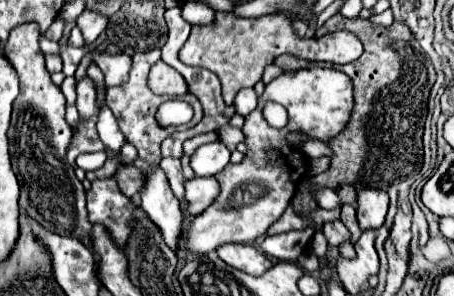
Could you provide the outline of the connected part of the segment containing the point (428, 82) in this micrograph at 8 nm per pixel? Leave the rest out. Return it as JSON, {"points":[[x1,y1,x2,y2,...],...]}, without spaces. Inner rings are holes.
{"points":[[331,16,319,30,315,36,325,36,333,30,349,30,353,32,365,46,365,52,361,54,359,60,351,62,351,64,329,64,335,70,345,72,355,86,355,106,353,106,353,114,351,120,347,122,347,126,331,138,329,148,333,150,331,158,331,166,323,172,311,178,313,184,319,186,327,186,331,190,335,190,337,186,341,186,343,182,353,184,355,188,387,188,389,184,393,184,397,178,407,178,413,176,421,170,423,166,423,124,425,124,425,116,427,116,427,98,431,92,431,86,435,82,435,70,433,70,433,62,429,60,429,56,425,56,423,48,417,44,413,32,401,24,401,22,393,22,389,28,375,28,369,20,361,20,361,18,343,18,343,16],[395,42,403,42,403,56,393,48]]}

